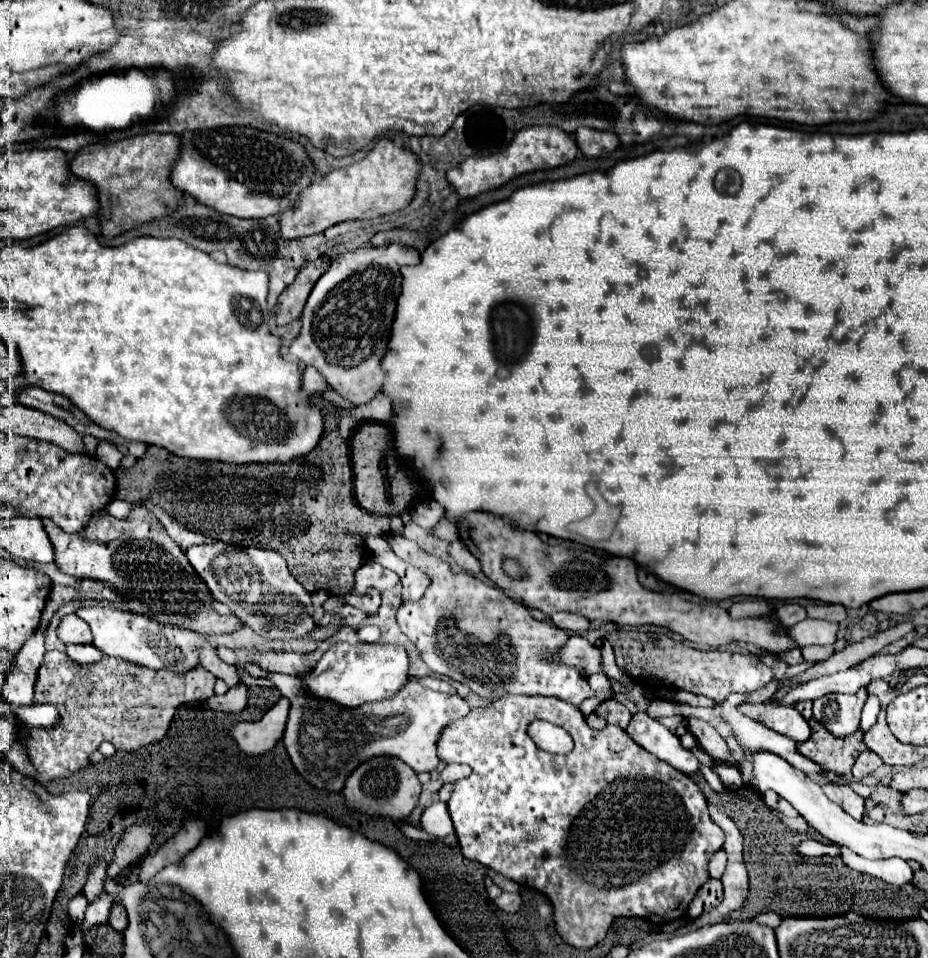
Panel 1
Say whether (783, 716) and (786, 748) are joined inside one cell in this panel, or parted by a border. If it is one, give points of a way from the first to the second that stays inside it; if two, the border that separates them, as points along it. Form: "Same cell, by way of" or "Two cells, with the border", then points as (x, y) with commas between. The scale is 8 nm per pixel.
Two cells, with the border (744, 714), (754, 719), (754, 721), (765, 725), (768, 729), (789, 737), (797, 744)

